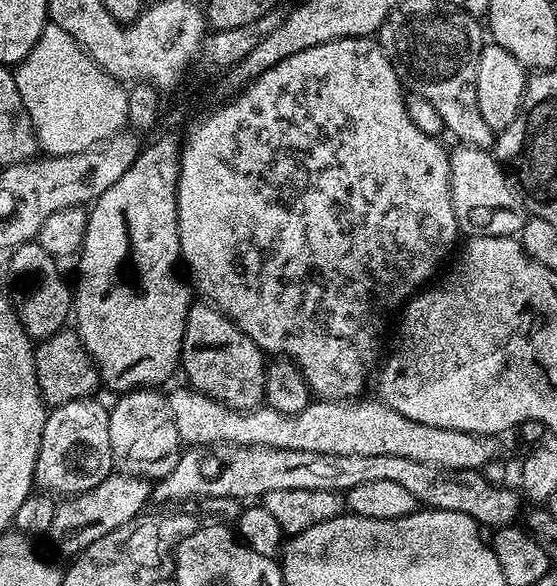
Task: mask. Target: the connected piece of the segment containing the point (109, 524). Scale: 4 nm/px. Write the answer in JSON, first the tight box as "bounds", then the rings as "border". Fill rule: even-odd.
{"bounds":[46,475,152,558],"border":[[[109,475],[105,482],[93,486],[93,490],[77,492],[60,499],[55,505],[53,522],[46,535],[55,543],[57,551],[64,552],[67,558],[74,558],[93,546],[97,538],[105,538],[109,530],[117,530],[117,526],[140,515],[148,507],[152,487],[152,481],[142,480],[139,476]]]}

